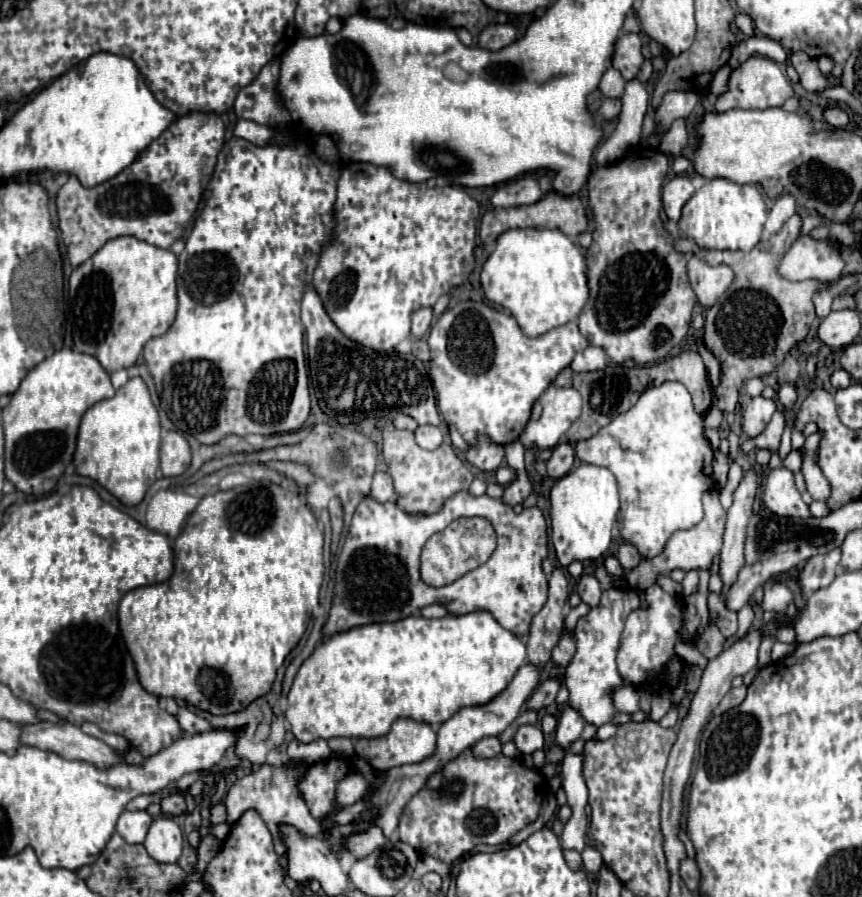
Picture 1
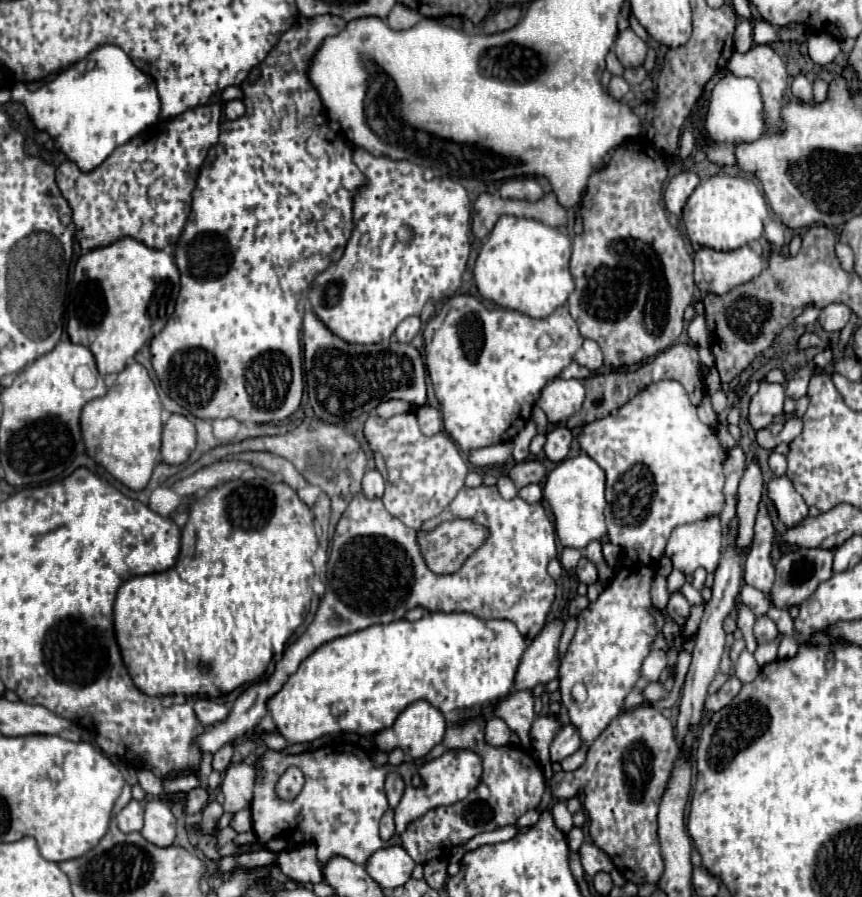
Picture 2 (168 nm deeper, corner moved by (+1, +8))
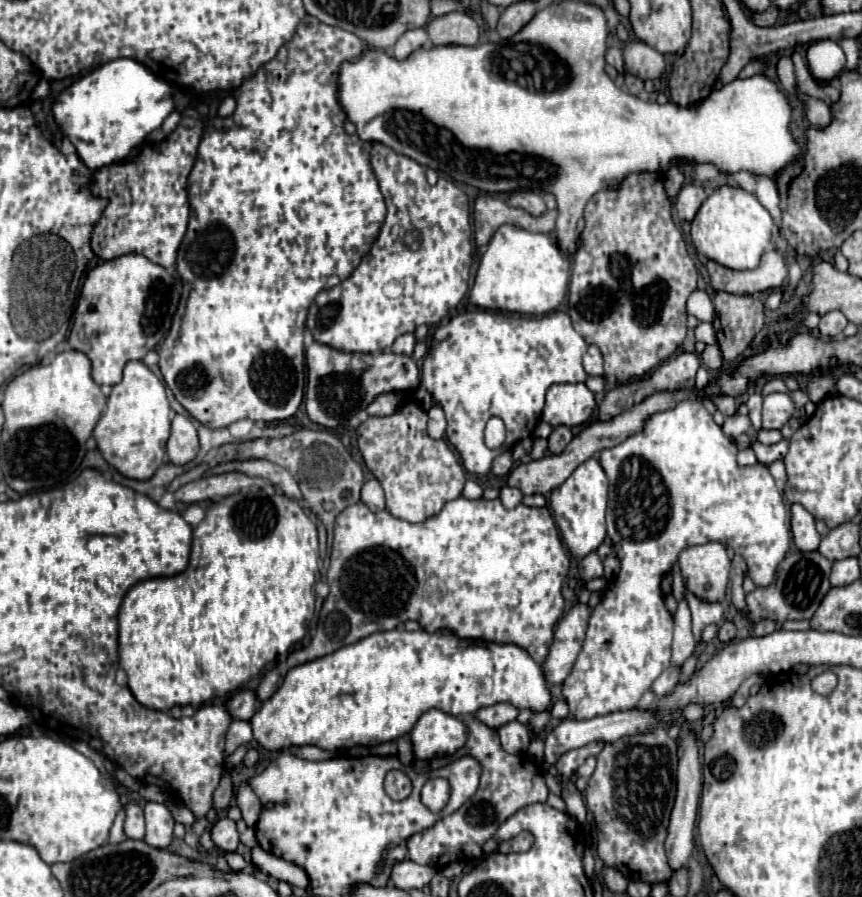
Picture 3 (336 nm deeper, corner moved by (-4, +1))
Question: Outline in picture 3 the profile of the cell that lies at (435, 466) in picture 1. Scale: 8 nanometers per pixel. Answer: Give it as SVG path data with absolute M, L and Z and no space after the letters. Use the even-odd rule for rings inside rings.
M406 402L394 414L384 418L370 416L356 428L362 458L386 492L386 510L408 522L424 522L436 516L446 502L462 494L466 482L464 470L446 440L430 438L426 422L426 410L418 402ZM376 456L380 456L380 462L374 462Z

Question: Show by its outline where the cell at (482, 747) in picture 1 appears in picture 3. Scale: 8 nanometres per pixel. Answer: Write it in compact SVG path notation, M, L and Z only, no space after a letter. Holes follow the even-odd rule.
M508 722L502 728L498 728L500 734L500 742L502 748L510 754L522 754L528 750L530 742L532 742L532 734L528 738L528 728L520 722Z

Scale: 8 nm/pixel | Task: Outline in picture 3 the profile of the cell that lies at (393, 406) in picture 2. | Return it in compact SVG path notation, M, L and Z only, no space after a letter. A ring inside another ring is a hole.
M380 394L380 398L376 398L376 402L372 402L372 406L368 406L368 414L370 416L388 416L394 414L398 408L400 400L396 398L396 394Z

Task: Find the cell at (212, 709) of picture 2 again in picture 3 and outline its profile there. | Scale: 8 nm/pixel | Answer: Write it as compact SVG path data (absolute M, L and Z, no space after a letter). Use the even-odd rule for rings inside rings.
M240 690L238 694L234 694L228 702L228 712L232 714L234 720L250 720L252 714L258 708L258 698L254 690Z

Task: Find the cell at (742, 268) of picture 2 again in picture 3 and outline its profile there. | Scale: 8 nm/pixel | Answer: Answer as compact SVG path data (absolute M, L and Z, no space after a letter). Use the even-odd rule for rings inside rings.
M770 250L762 256L760 266L754 270L730 270L716 262L706 264L710 272L710 284L714 290L732 294L756 294L764 290L776 290L786 284L788 264L780 252Z

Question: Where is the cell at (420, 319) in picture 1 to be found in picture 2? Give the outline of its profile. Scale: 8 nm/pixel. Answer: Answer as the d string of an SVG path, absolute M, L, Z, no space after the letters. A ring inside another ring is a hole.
M411 315L411 317L407 317L403 323L399 323L395 335L397 335L397 339L399 339L401 343L411 343L411 339L419 333L419 329L421 329L421 319L419 319L419 315Z

